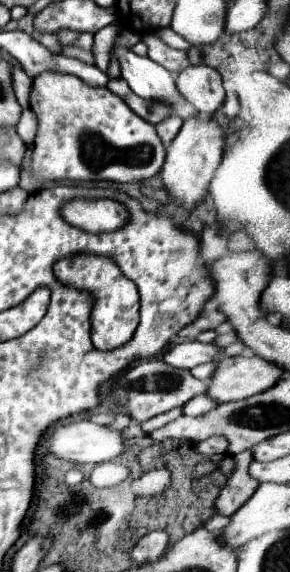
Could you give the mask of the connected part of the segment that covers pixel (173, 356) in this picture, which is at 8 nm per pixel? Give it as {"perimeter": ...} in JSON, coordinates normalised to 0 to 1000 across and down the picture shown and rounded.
{"perimeter":[[[641,596],[641,600],[600,603],[552,628],[572,638],[614,642],[614,645],[662,645],[676,638],[738,631],[738,624],[752,624],[752,614],[759,610],[745,603],[710,603],[710,600],[683,600],[683,596]]]}

